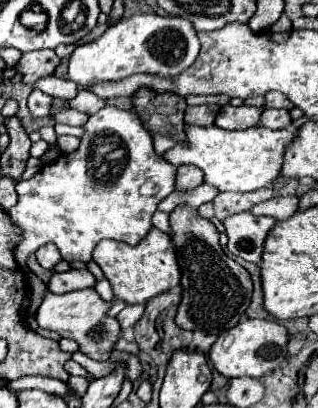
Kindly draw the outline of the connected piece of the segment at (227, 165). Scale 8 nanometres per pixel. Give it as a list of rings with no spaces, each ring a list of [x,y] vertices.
[[[215,125],[185,127],[187,141],[177,143],[169,149],[163,159],[175,167],[179,165],[195,165],[203,171],[203,179],[217,187],[219,191],[255,191],[269,185],[281,171],[285,147],[293,141],[293,133],[287,129],[267,129],[267,127],[249,127],[243,131],[225,131]]]

